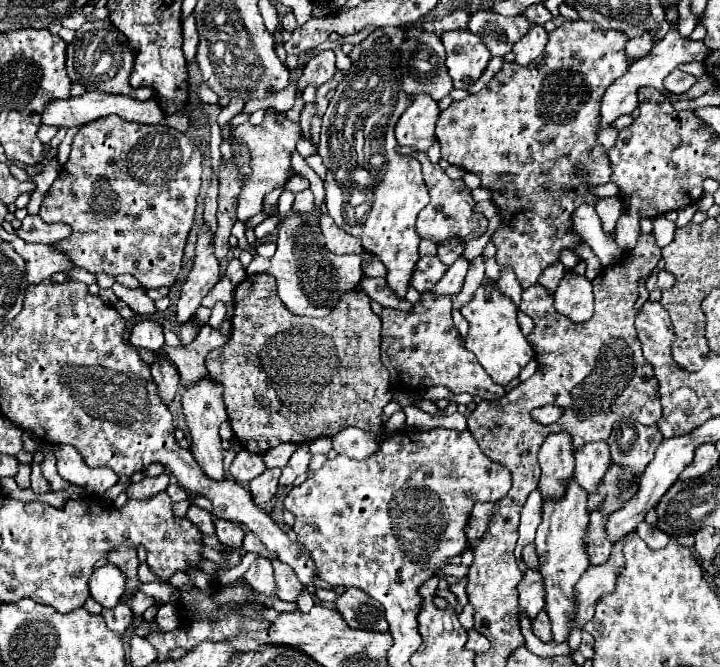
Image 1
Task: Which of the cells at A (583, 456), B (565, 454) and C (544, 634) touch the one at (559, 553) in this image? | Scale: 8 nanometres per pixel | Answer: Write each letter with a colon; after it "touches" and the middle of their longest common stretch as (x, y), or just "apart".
A: touches (580, 486)
B: touches (560, 497)
C: touches (549, 621)

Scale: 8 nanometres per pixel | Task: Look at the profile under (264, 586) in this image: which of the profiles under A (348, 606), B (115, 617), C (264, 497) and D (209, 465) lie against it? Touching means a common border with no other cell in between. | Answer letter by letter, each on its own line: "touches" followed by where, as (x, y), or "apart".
A: apart
B: apart
C: apart
D: apart

